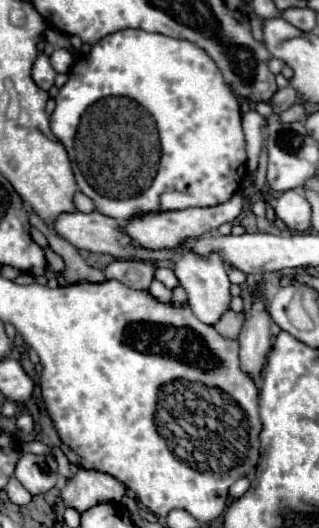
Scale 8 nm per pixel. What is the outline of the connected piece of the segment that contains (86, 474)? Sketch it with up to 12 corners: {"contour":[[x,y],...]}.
{"contour":[[86,468],[66,480],[64,504],[78,512],[120,502],[114,476]]}

